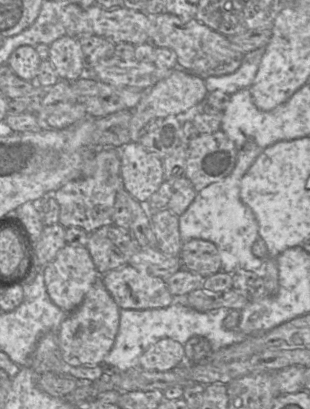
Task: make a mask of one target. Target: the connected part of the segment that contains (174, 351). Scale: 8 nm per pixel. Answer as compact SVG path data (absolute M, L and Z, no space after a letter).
M162 339L146 349L139 358L139 368L170 371L184 363L184 347L172 339Z

